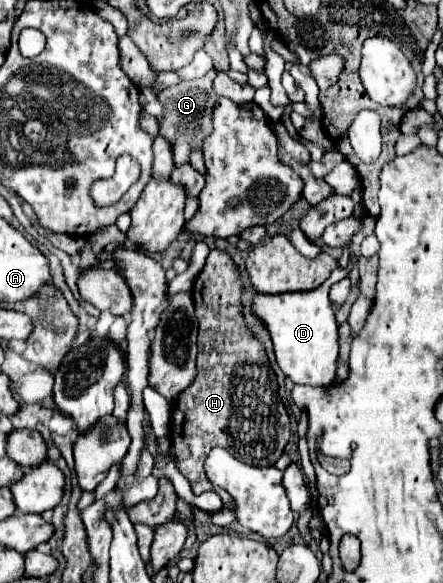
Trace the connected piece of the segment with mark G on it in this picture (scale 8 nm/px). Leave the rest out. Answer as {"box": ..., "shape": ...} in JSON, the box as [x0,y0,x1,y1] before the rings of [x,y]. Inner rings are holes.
{"box":[159,69,217,167],"shape":[[[211,69],[205,77],[193,79],[193,81],[183,81],[159,97],[159,101],[165,105],[165,121],[159,125],[159,133],[165,139],[169,139],[173,145],[175,167],[189,163],[189,151],[195,147],[201,149],[201,141],[205,139],[205,135],[211,129],[211,111],[217,101],[215,93],[213,93],[215,75],[217,75],[217,71]]]}

